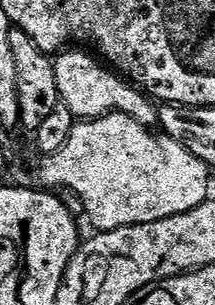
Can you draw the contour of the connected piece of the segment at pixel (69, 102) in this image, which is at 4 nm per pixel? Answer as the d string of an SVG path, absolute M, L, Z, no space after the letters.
M68 48L55 55L54 76L58 80L60 101L66 108L70 108L73 119L87 120L105 117L112 113L124 113L140 125L149 128L157 125L157 103L143 90L133 86L127 78L105 65L99 57L89 53L87 49Z

